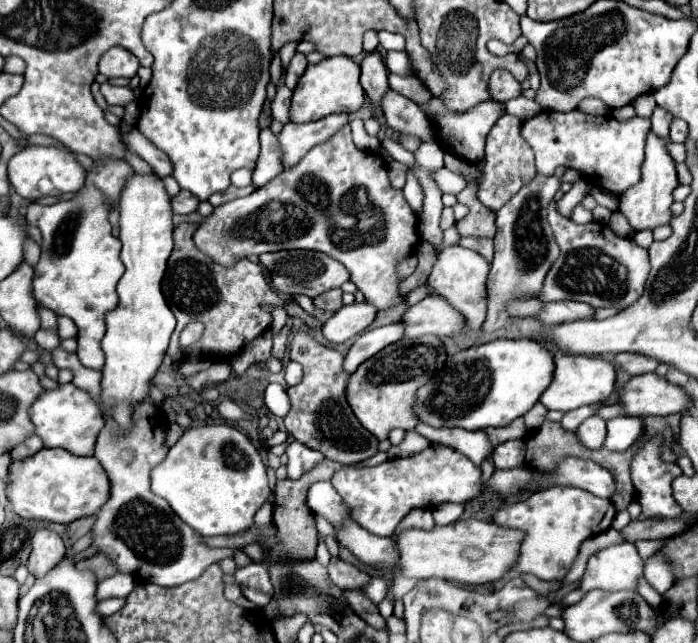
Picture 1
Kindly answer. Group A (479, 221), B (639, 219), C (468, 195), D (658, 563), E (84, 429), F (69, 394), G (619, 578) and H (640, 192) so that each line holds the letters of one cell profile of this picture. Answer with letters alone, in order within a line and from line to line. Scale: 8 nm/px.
A C
B H
D
E F
G

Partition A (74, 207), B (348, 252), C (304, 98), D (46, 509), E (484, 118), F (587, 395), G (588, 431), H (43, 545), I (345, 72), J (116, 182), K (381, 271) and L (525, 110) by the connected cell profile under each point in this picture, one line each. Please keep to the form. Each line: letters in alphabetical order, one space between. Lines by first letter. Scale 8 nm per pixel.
A J
B K
C I
D
E
F
G
H
L

